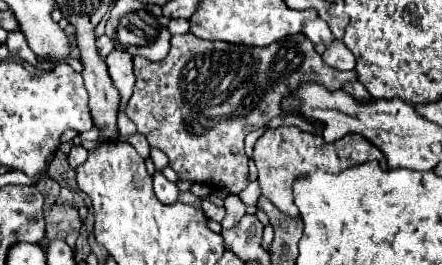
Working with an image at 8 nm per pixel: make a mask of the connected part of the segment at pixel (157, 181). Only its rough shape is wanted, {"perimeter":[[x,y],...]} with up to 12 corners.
{"perimeter":[[153,173],[153,191],[161,203],[175,203],[177,185]]}

